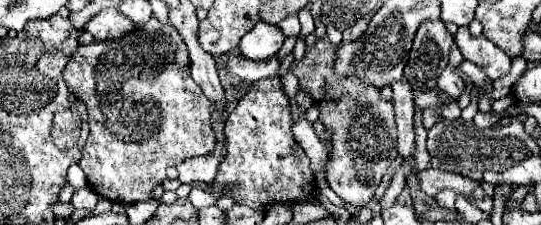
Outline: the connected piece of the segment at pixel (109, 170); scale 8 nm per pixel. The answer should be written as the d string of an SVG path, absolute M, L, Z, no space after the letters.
M151 17L143 27L135 27L123 37L79 45L65 69L65 81L89 111L91 135L83 147L79 167L85 171L93 191L103 199L123 205L149 201L149 193L163 183L167 167L175 167L195 155L207 155L215 147L211 113L219 107L191 79L187 45L179 31L169 23L159 23L157 17Z

